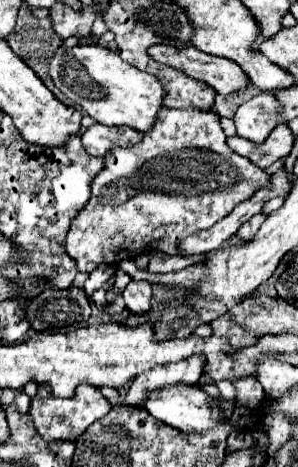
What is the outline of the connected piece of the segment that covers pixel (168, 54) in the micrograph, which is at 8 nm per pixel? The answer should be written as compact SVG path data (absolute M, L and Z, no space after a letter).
M156 44L148 48L148 54L160 64L174 66L174 70L182 70L186 76L206 82L218 94L232 94L250 84L250 80L236 62L204 54L194 46L178 48L178 46Z

